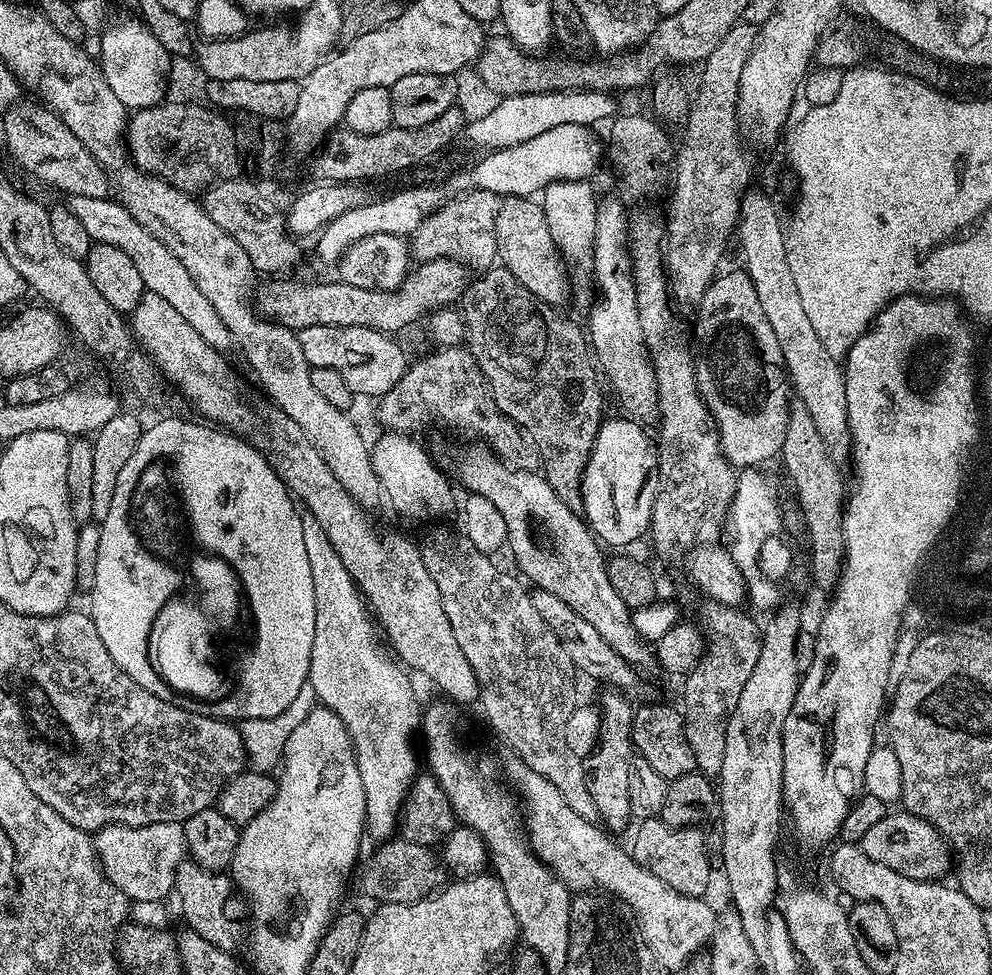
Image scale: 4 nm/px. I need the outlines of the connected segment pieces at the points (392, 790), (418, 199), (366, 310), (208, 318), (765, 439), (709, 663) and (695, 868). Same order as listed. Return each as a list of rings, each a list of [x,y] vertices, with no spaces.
[[[306,510],[299,513],[298,518],[302,522],[302,546],[304,547],[304,560],[310,562],[310,578],[312,579],[312,649],[310,650],[310,670],[308,671],[308,683],[314,686],[314,694],[317,701],[323,707],[330,709],[338,718],[342,718],[344,729],[348,732],[352,756],[358,766],[358,774],[362,774],[362,790],[366,794],[366,814],[364,815],[364,827],[366,836],[369,841],[387,842],[397,835],[398,825],[400,822],[400,812],[404,809],[404,800],[408,792],[412,789],[412,782],[418,775],[416,769],[416,748],[418,752],[418,733],[422,728],[422,704],[416,701],[416,692],[412,689],[412,684],[408,681],[409,673],[387,651],[380,649],[380,644],[376,641],[378,632],[377,625],[370,615],[369,607],[363,596],[360,595],[360,589],[357,588],[354,578],[350,578],[350,570],[342,566],[342,558],[338,558],[338,550],[334,550],[334,545],[330,543],[330,538],[326,538],[326,530],[314,514]]]
[[[562,125],[546,130],[544,134],[497,151],[485,151],[477,164],[456,172],[445,184],[420,184],[417,188],[406,188],[385,200],[373,204],[363,202],[356,208],[334,218],[319,233],[316,244],[316,260],[324,268],[335,269],[350,246],[370,234],[392,234],[411,237],[448,200],[472,191],[489,191],[501,198],[510,196],[535,197],[548,184],[559,180],[591,181],[600,168],[600,159],[606,156],[606,144],[586,125]]]
[[[426,260],[417,263],[394,292],[362,290],[362,286],[350,286],[339,278],[333,279],[333,284],[308,284],[305,288],[288,279],[292,278],[277,279],[280,281],[273,288],[266,289],[261,296],[259,293],[254,300],[255,307],[265,317],[274,318],[276,323],[293,330],[306,326],[362,326],[397,334],[407,324],[423,321],[429,312],[459,305],[468,289],[470,272],[458,261]]]
[[[73,196],[70,200],[70,207],[78,218],[78,222],[86,226],[86,234],[90,234],[92,241],[114,246],[122,250],[122,254],[130,257],[134,262],[134,267],[138,269],[145,289],[158,294],[158,298],[164,299],[165,302],[170,302],[170,306],[174,306],[174,310],[178,310],[178,314],[182,314],[182,318],[186,318],[186,322],[190,322],[190,326],[198,330],[200,337],[211,348],[225,350],[224,348],[233,347],[232,332],[226,330],[226,322],[218,318],[218,310],[214,310],[210,298],[206,298],[206,294],[198,290],[194,278],[190,278],[190,273],[186,271],[186,266],[182,266],[182,262],[174,258],[171,250],[162,242],[158,242],[158,238],[154,238],[154,234],[150,234],[150,230],[146,230],[146,226],[142,226],[142,222],[138,222],[138,218],[131,215],[130,210],[126,210],[119,199],[103,200],[102,198]]]
[[[737,270],[717,275],[702,294],[696,312],[696,381],[700,399],[716,421],[720,432],[720,445],[729,464],[737,470],[752,470],[764,466],[767,460],[777,459],[786,438],[786,422],[790,407],[790,381],[784,367],[782,346],[774,334],[774,326],[762,314],[762,302],[750,282],[747,272]]]
[[[713,602],[705,603],[700,612],[699,627],[706,645],[704,655],[692,673],[683,677],[684,733],[694,754],[696,767],[704,775],[716,776],[722,770],[723,750],[726,747],[727,720],[746,690],[746,678],[754,674],[760,653],[761,625],[755,624],[739,607]]]
[[[659,818],[643,821],[639,825],[636,837],[632,840],[630,855],[637,860],[654,878],[662,878],[666,886],[678,890],[683,896],[707,897],[708,883],[714,877],[714,871],[707,862],[705,833],[699,827],[671,828]]]

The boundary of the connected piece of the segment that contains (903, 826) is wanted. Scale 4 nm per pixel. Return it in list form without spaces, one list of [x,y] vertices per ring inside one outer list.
[[[903,810],[889,811],[884,815],[882,822],[878,822],[860,839],[859,846],[866,858],[882,862],[882,866],[890,866],[890,870],[898,870],[898,874],[906,874],[906,878],[936,882],[947,872],[949,875],[954,868],[952,850],[939,830]]]

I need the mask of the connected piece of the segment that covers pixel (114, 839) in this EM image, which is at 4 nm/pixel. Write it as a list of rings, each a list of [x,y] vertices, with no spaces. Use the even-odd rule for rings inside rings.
[[[155,824],[149,828],[125,828],[113,826],[101,828],[94,836],[96,859],[100,861],[106,878],[132,902],[167,901],[176,887],[176,872],[185,863],[188,847],[184,837],[183,824]]]

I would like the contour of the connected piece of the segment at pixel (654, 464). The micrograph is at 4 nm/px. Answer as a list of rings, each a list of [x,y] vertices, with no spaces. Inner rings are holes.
[[[607,419],[600,425],[600,433],[592,447],[592,453],[588,459],[588,465],[582,478],[582,509],[583,519],[592,530],[597,541],[605,545],[613,544],[616,550],[620,550],[623,544],[632,544],[640,535],[647,533],[652,527],[652,511],[654,510],[654,498],[660,492],[659,479],[648,480],[648,475],[655,473],[658,468],[658,448],[650,437],[644,433],[643,423],[635,419],[612,420]]]

